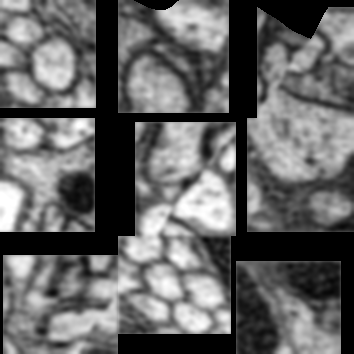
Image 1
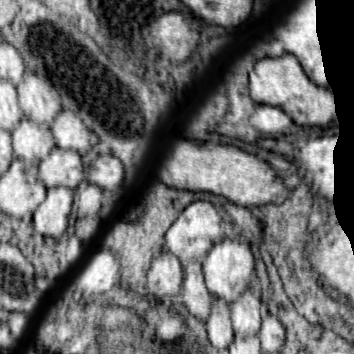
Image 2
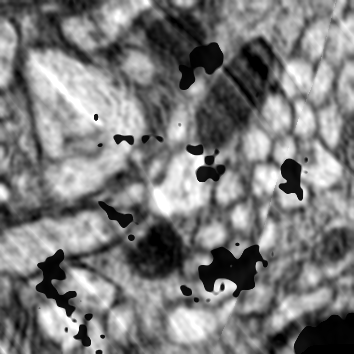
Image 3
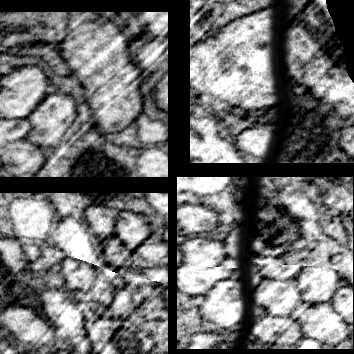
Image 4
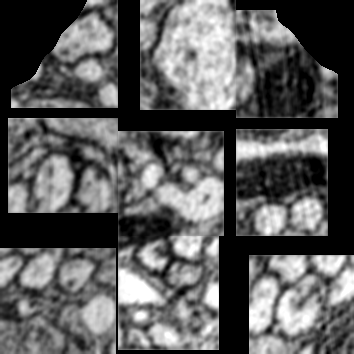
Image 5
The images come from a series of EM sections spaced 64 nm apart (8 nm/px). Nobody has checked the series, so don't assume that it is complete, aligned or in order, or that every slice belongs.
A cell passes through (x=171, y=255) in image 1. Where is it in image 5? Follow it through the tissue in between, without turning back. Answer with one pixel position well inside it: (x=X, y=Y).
(x=269, y=219)

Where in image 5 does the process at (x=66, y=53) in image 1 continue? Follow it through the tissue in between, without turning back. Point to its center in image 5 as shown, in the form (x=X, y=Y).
(x=55, y=182)

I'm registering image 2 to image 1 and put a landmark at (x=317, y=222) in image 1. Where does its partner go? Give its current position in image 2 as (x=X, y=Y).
(x=146, y=44)

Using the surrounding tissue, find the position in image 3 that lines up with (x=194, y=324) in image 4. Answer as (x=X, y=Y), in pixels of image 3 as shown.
(x=340, y=192)

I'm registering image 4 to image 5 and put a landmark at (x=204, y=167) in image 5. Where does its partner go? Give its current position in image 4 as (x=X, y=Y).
(x=229, y=130)

